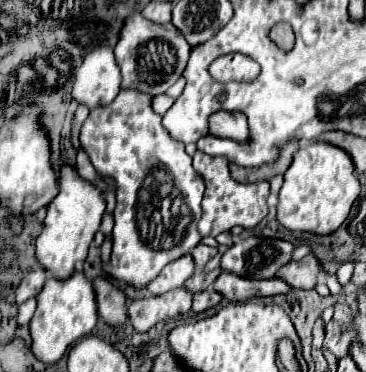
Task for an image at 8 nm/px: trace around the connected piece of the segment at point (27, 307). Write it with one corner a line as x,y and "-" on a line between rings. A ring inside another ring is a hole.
29,298
27,302
23,302
23,304
19,306
19,318
17,318
19,326
23,326
23,324
29,324
29,320
33,318
33,310
37,308
35,304
37,304
37,300
35,300
35,298

